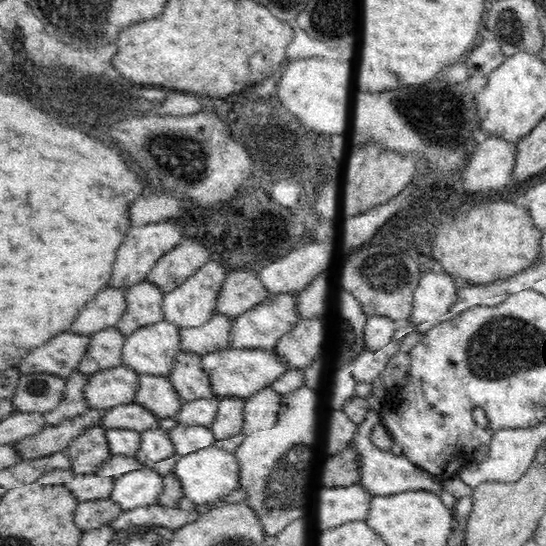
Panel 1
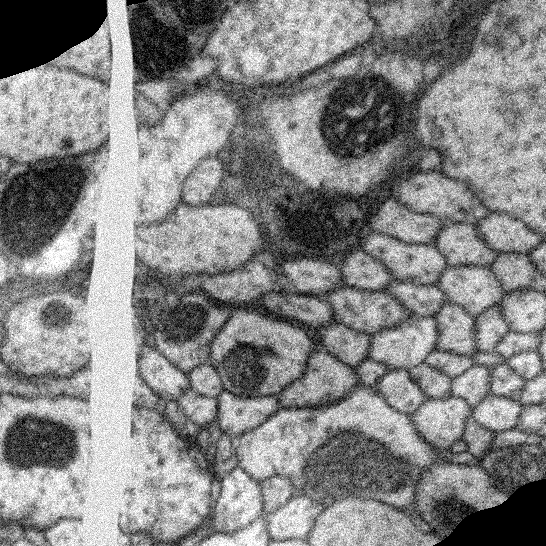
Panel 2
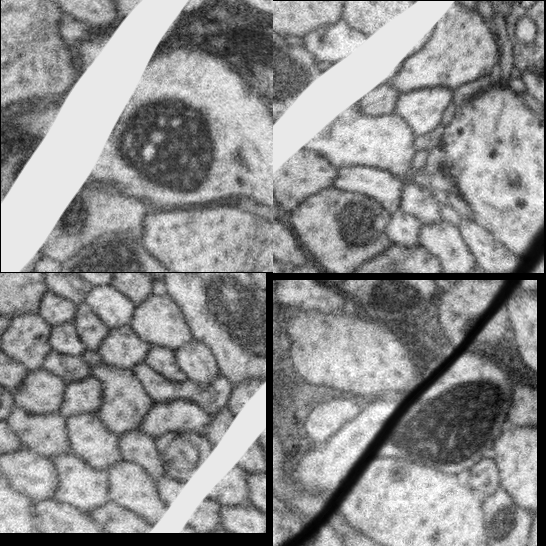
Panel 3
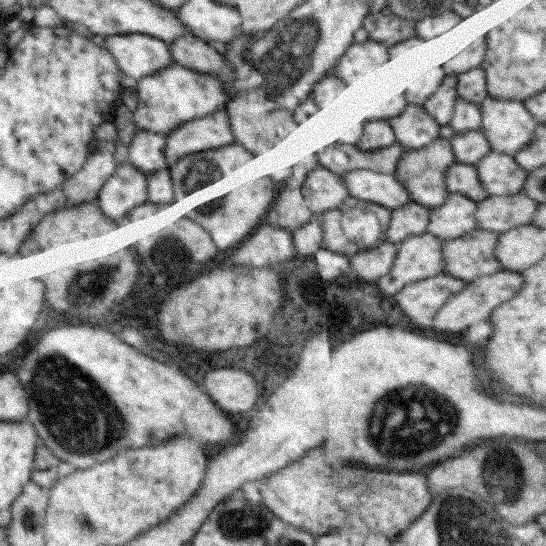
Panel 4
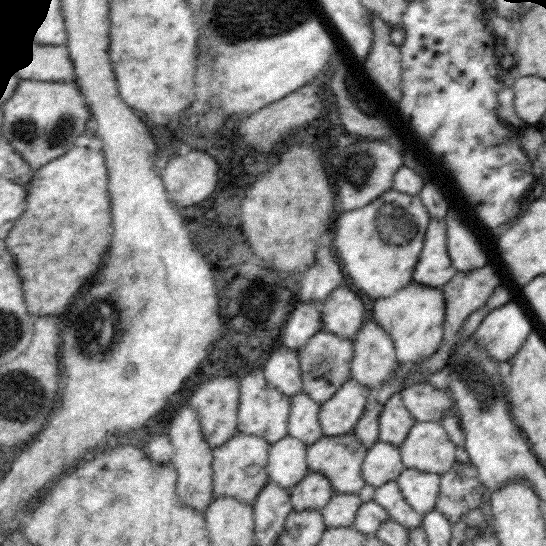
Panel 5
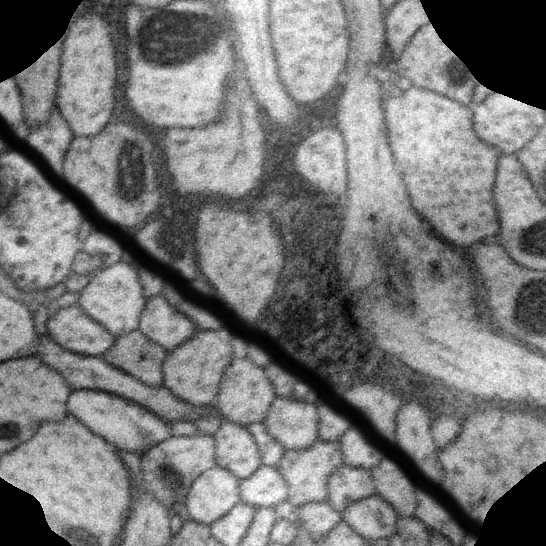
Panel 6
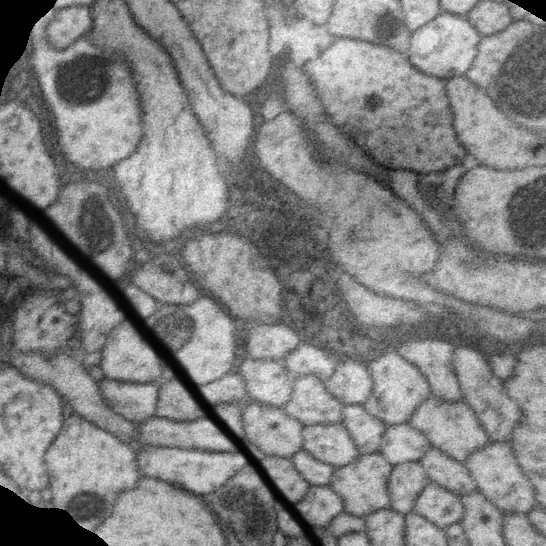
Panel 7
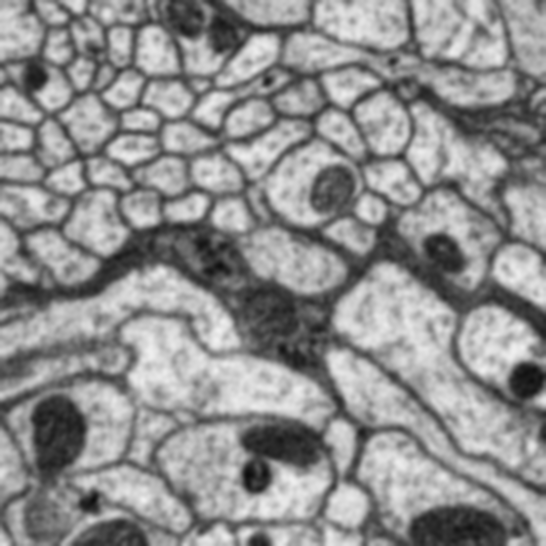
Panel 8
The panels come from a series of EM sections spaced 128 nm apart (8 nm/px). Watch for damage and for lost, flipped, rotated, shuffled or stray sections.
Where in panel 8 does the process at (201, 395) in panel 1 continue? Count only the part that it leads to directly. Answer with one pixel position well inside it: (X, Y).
(91, 124)

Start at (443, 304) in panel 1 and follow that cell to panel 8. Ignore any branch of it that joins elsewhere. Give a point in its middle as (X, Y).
(395, 179)

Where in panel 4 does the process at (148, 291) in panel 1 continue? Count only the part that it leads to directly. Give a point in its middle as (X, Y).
(468, 258)

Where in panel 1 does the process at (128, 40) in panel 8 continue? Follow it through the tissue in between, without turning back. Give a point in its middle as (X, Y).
(140, 488)

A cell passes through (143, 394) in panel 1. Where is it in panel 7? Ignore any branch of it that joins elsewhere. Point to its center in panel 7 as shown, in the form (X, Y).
(405, 480)

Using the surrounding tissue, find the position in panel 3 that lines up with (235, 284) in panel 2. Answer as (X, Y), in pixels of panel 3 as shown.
(335, 309)

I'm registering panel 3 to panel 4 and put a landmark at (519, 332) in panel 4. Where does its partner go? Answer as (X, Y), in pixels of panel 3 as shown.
(14, 22)

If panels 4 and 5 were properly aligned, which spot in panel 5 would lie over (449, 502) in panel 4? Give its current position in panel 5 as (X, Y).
(12, 336)

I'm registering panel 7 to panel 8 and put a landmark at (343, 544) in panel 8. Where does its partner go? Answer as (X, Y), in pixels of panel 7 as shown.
(316, 0)

